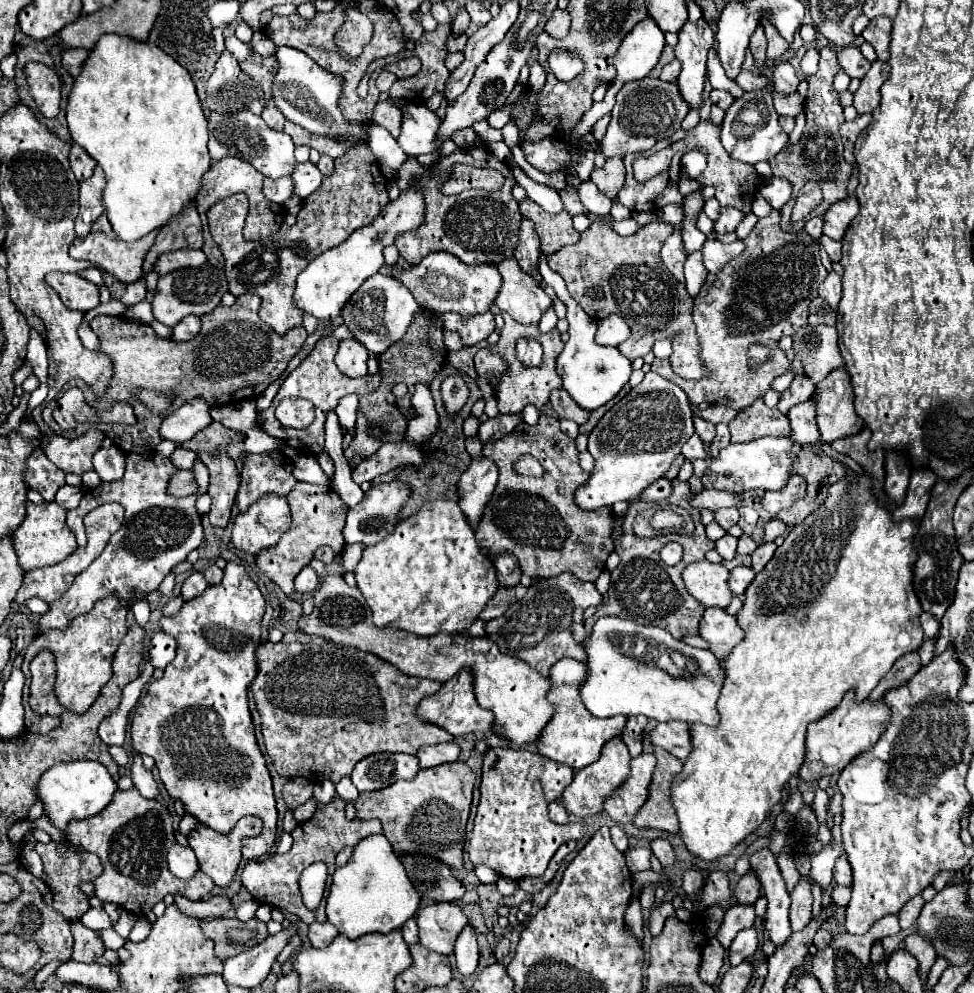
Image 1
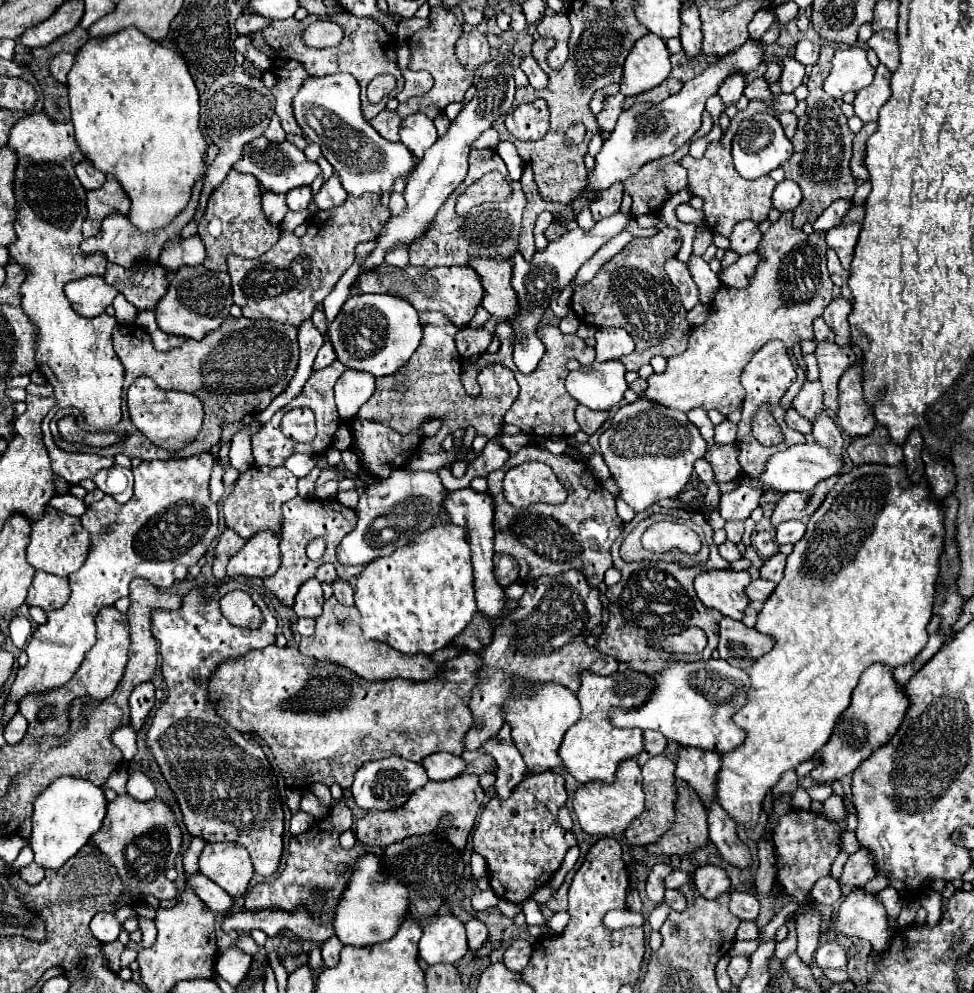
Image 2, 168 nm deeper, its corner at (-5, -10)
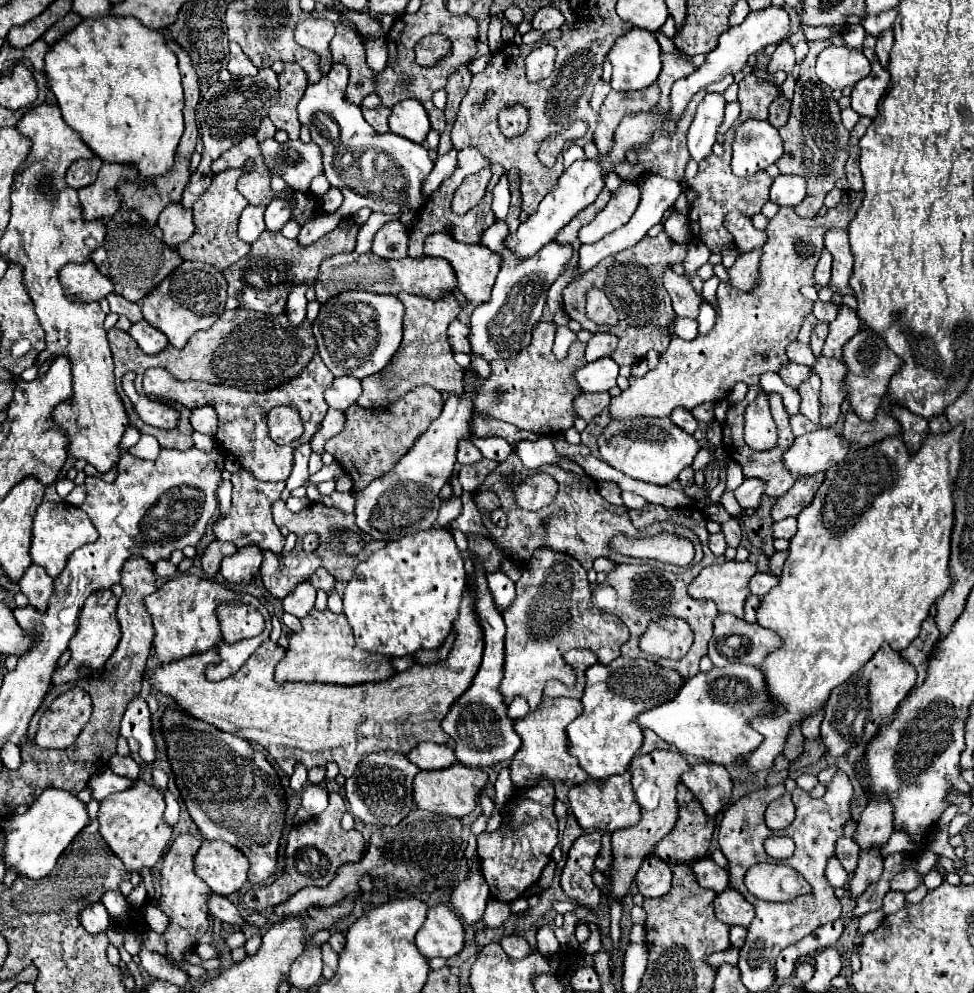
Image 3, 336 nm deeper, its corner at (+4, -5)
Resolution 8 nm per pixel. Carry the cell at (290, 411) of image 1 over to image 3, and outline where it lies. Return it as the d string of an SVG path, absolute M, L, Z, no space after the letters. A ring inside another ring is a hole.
M278 406L270 410L268 428L270 428L270 438L274 438L274 442L278 444L290 444L298 440L304 432L300 412L292 406Z

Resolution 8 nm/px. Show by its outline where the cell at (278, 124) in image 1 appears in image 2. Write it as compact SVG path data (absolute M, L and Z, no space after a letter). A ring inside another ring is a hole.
M273 115L269 127L265 129L265 137L271 141L271 143L283 143L285 141L285 131L281 127L281 121L277 115Z

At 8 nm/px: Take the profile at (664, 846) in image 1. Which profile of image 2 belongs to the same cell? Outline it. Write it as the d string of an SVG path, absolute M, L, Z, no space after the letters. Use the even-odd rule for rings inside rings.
M657 863L651 871L649 871L649 877L647 877L647 897L653 901L653 903L663 903L663 893L665 893L665 885L663 885L663 879L671 873L673 869L665 863Z

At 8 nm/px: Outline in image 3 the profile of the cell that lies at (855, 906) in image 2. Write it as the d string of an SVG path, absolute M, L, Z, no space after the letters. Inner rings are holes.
M862 854L858 860L858 868L854 870L850 884L848 884L848 894L852 900L858 900L866 888L874 882L880 880L882 874L882 858L878 854Z

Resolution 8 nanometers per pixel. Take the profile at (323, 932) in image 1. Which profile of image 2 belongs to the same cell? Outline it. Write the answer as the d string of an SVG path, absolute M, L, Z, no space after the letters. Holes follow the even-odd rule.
M333 935L331 939L327 939L323 945L323 961L325 961L325 967L335 967L339 963L339 953L343 949L343 943Z

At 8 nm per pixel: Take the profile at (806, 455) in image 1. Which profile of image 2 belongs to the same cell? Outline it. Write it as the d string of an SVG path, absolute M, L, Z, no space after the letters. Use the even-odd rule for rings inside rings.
M825 409L815 417L813 439L815 439L817 443L825 445L831 453L841 455L843 437L841 437L841 431L839 431L839 425L837 425L837 421L835 421L831 415L827 415Z

